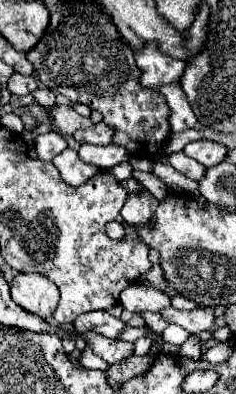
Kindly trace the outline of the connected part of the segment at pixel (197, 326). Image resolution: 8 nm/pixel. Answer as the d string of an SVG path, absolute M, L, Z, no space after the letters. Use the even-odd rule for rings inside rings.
M166 307L160 311L160 315L168 323L176 323L184 327L188 333L200 333L208 331L214 325L214 313L210 309L196 309L196 311L178 311L174 307Z

